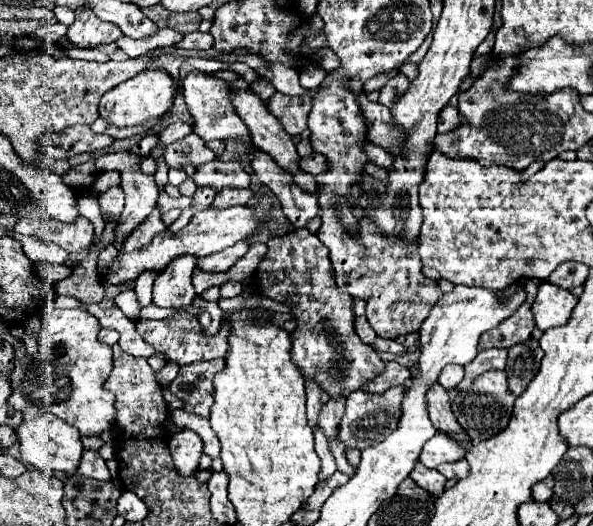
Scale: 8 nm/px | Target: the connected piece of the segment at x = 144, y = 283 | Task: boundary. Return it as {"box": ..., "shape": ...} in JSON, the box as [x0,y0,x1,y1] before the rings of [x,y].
{"box":[135,273,157,309],"shape":[[[141,273],[135,281],[135,293],[137,293],[141,309],[151,303],[151,287],[153,287],[155,277],[157,277],[157,273]]]}

